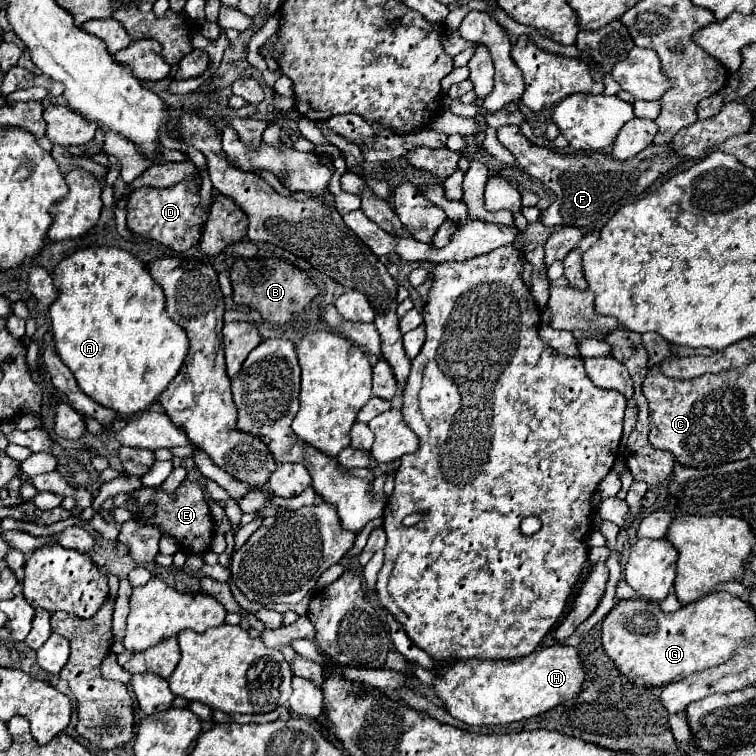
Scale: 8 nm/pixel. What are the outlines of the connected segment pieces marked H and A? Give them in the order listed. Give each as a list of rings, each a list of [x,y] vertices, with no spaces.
[[[555,644],[549,648],[537,648],[533,654],[519,660],[499,662],[455,662],[445,664],[435,680],[439,698],[447,704],[453,718],[471,726],[511,724],[539,716],[567,700],[577,698],[583,686],[585,666],[581,650],[575,646]]]
[[[91,246],[63,258],[53,282],[59,290],[57,300],[49,308],[55,350],[63,364],[73,372],[79,388],[101,406],[113,408],[121,416],[135,416],[161,396],[169,382],[177,376],[189,350],[187,334],[177,326],[165,310],[165,294],[151,278],[147,266],[121,248]]]

